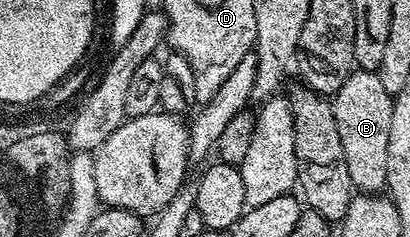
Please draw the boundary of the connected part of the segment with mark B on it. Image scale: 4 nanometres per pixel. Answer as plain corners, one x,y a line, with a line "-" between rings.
353,69
342,84
342,89
331,96
334,122
338,125
338,137
346,157
346,169
350,169
350,181
357,192
380,193
386,188
386,153
390,146
393,98
386,93
377,72
359,69

